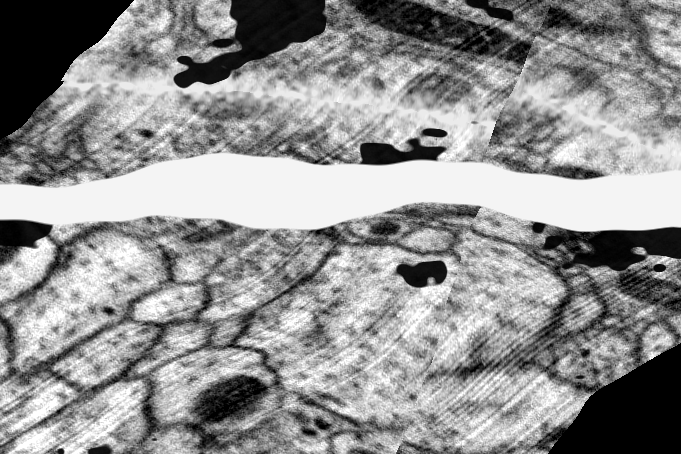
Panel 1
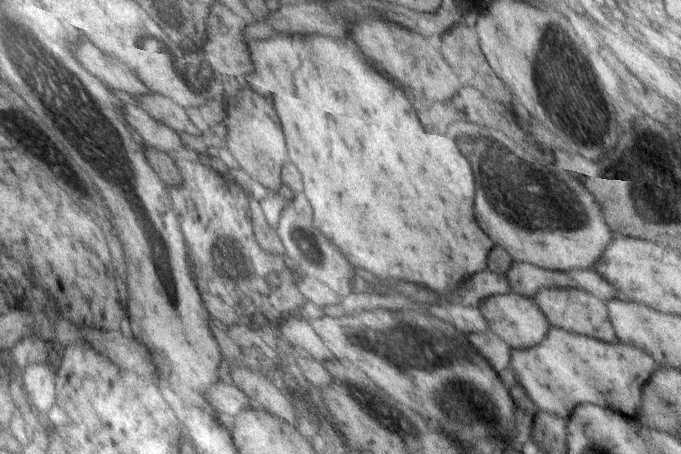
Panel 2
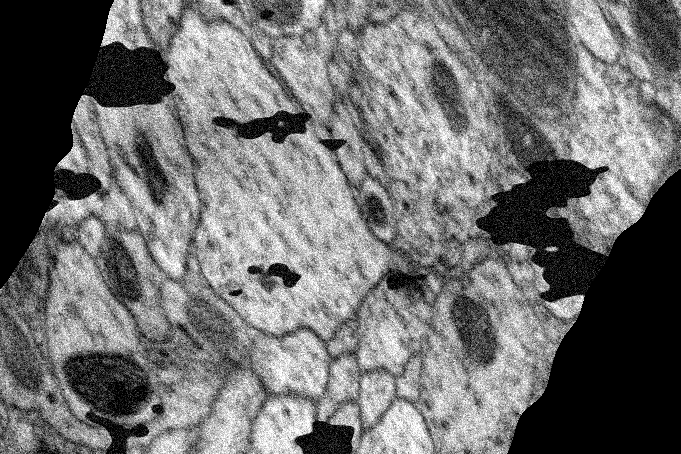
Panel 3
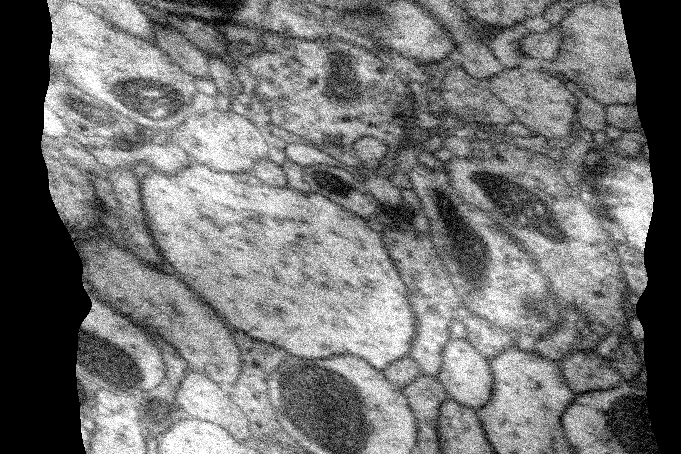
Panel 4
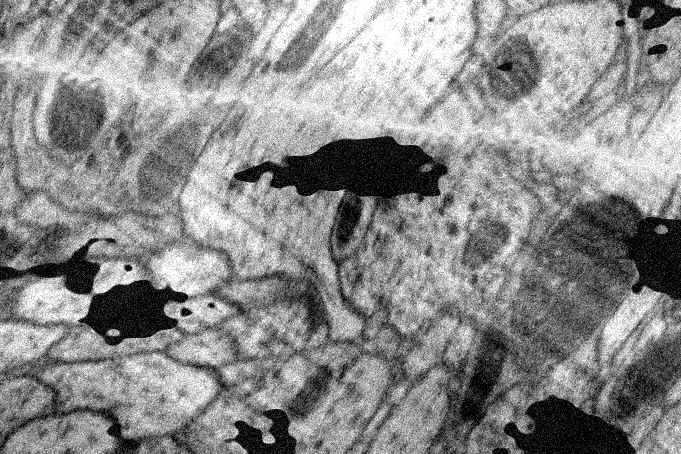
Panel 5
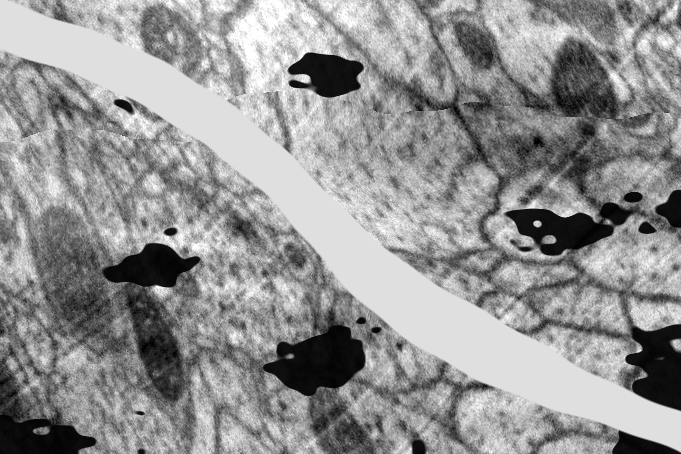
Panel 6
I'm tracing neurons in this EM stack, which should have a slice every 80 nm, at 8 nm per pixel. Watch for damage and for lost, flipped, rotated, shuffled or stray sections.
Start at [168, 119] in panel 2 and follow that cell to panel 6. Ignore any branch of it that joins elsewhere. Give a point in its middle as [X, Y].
[73, 94]

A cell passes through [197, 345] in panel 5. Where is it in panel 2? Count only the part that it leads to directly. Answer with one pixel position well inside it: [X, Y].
[518, 322]

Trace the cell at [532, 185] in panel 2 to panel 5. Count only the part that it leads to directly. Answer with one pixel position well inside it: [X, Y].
[180, 273]

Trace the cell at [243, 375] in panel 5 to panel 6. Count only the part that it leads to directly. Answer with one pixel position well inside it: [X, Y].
[439, 399]

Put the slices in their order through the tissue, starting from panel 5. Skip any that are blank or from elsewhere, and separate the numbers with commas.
5, 3, 6, 1, 4, 2

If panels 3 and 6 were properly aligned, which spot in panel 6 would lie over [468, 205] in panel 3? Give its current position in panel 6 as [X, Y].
[241, 336]

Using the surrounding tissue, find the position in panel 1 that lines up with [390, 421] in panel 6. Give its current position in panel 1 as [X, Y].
[213, 147]

